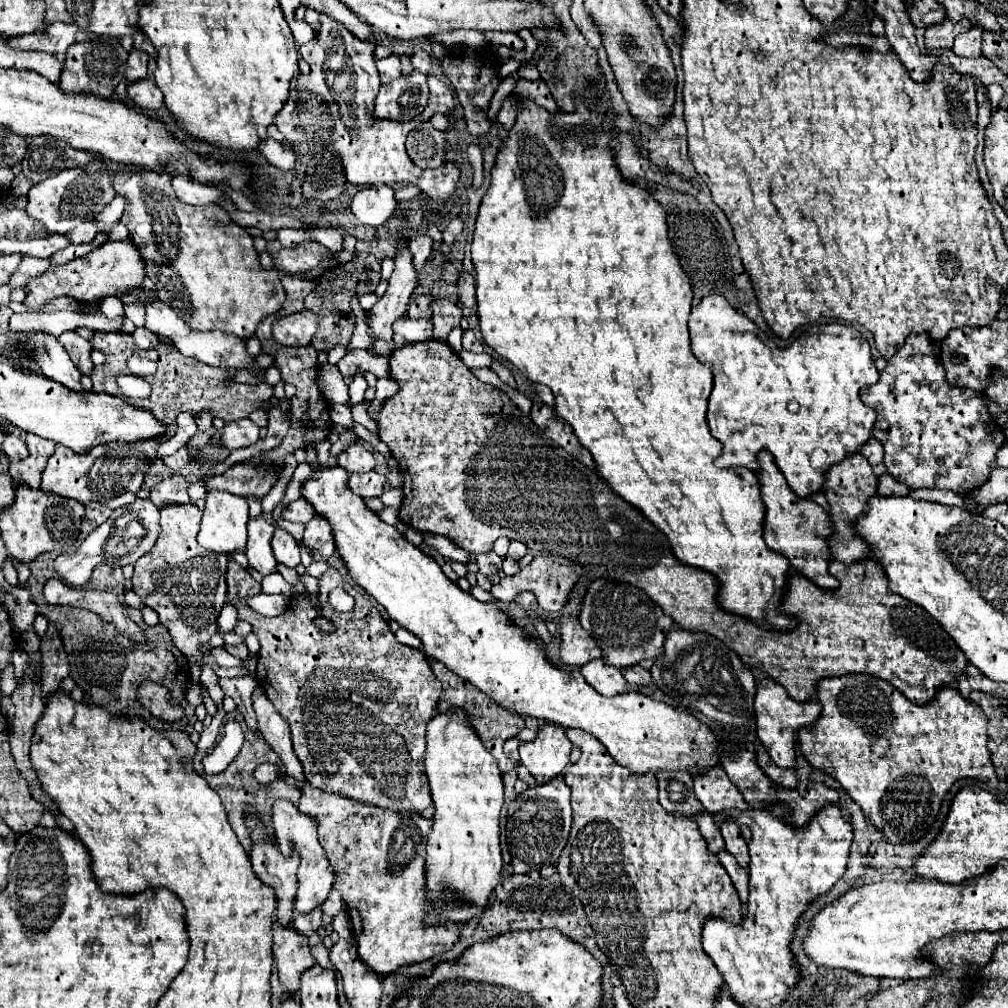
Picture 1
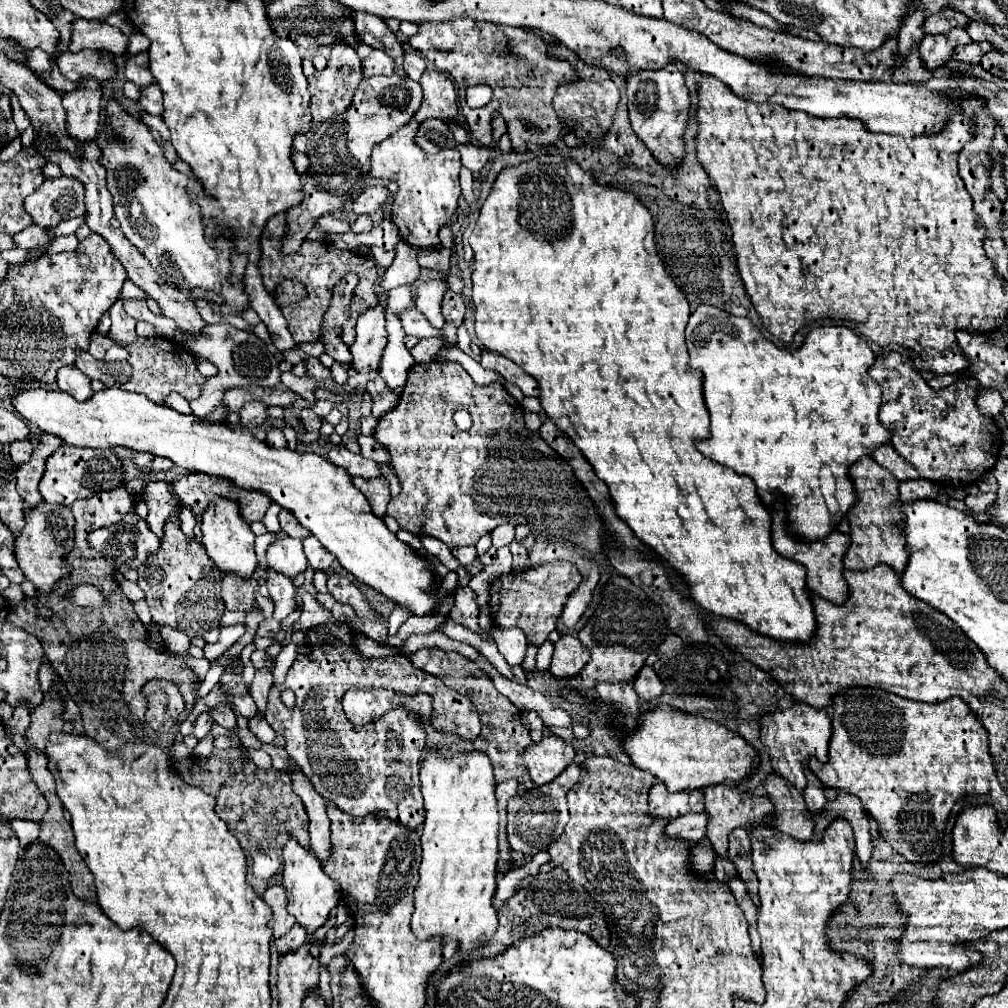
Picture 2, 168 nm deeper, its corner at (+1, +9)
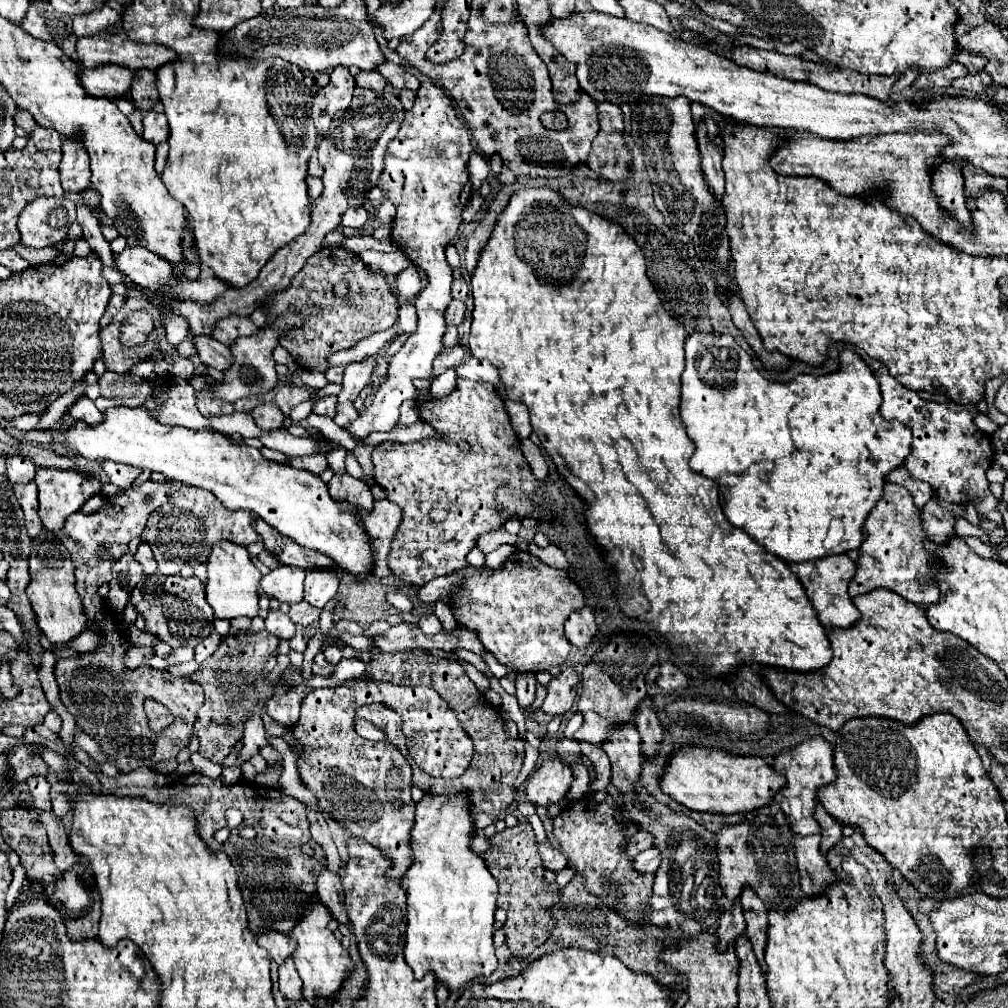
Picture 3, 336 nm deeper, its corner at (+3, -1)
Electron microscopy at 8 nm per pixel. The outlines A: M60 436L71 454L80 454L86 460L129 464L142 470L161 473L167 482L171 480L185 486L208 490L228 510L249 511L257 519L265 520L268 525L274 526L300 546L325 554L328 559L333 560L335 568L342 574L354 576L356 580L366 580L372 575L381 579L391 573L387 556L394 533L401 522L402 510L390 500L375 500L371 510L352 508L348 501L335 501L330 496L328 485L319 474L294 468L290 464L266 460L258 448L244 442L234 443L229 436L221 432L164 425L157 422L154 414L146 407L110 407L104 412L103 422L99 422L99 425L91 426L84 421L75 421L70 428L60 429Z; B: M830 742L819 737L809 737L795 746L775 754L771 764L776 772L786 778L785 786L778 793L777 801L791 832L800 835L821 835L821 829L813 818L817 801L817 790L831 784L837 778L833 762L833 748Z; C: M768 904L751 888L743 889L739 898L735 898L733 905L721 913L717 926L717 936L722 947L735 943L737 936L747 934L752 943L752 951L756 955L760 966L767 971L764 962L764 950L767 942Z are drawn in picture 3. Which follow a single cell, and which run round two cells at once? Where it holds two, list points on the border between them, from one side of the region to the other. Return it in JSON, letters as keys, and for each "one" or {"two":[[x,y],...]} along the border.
{"A":{"two":[[356,508],[355,512],[370,539],[372,547],[372,574]]},"B":"one","C":{"two":[[739,898],[744,917],[745,932]]}}

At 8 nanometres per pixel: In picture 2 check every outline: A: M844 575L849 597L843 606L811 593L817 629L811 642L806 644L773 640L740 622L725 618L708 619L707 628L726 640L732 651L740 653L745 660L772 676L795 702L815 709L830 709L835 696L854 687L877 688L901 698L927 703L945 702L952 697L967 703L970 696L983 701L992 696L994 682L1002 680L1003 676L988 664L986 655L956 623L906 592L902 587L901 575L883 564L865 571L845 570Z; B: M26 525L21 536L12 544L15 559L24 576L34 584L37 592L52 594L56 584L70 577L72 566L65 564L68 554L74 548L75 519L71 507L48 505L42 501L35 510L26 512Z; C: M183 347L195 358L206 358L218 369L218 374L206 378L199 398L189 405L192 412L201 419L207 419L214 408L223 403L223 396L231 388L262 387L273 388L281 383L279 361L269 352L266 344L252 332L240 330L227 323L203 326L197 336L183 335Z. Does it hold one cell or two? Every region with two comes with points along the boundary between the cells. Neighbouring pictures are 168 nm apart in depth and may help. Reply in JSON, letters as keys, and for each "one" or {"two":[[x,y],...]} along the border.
{"A":"one","B":"one","C":"one"}

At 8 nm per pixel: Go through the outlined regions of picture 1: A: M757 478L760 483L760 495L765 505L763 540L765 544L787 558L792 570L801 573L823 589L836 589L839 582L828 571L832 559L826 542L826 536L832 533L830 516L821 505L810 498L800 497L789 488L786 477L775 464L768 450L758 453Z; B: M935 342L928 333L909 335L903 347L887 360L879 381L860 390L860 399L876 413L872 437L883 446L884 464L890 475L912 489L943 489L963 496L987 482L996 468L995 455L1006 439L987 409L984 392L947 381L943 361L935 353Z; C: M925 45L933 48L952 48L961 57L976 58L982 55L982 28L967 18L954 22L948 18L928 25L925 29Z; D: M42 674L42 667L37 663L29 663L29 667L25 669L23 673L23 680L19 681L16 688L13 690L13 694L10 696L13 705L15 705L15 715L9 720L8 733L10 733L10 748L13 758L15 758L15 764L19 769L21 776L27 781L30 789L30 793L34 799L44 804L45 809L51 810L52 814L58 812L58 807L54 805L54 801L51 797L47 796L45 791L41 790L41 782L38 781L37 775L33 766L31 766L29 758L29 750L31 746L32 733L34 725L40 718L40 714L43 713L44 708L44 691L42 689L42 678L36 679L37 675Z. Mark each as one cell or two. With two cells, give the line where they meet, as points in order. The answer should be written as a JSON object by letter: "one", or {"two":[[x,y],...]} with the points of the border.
{"A":"one","B":"one","C":{"two":[[971,23],[964,32],[961,32],[953,40],[952,47]]},"D":"one"}

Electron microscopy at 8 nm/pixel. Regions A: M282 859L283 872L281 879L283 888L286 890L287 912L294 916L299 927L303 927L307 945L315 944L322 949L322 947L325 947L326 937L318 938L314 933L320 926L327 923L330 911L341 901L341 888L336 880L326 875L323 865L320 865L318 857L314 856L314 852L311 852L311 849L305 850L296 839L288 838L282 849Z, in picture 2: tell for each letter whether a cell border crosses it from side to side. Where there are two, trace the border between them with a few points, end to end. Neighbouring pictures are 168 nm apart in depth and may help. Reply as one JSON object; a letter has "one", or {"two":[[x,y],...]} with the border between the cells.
{"A":"one"}

